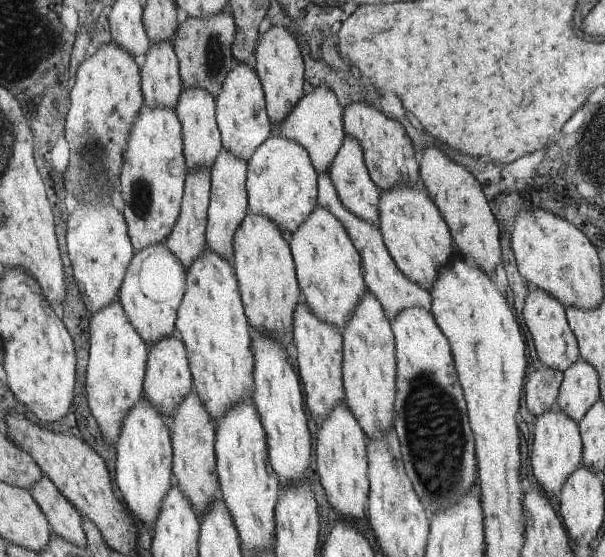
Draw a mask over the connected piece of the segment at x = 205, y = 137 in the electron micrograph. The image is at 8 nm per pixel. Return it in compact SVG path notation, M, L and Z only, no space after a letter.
M204 87L182 88L175 113L182 125L183 157L187 169L192 171L196 167L208 167L210 171L216 155L222 149L222 138L219 136L218 125L215 123L215 97L210 92L204 91Z

